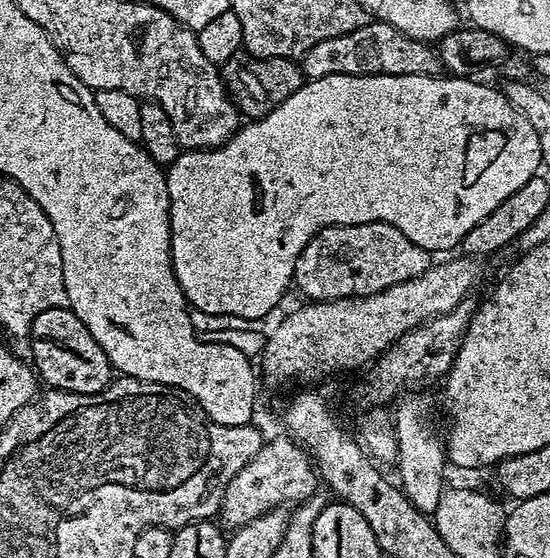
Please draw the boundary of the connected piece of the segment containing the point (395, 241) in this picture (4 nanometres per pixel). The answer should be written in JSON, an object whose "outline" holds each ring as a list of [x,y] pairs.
{"outline":[[[382,222],[334,226],[322,230],[298,254],[292,284],[312,302],[343,300],[353,294],[381,292],[395,284],[418,278],[434,263],[425,248],[410,242],[402,230]]]}

